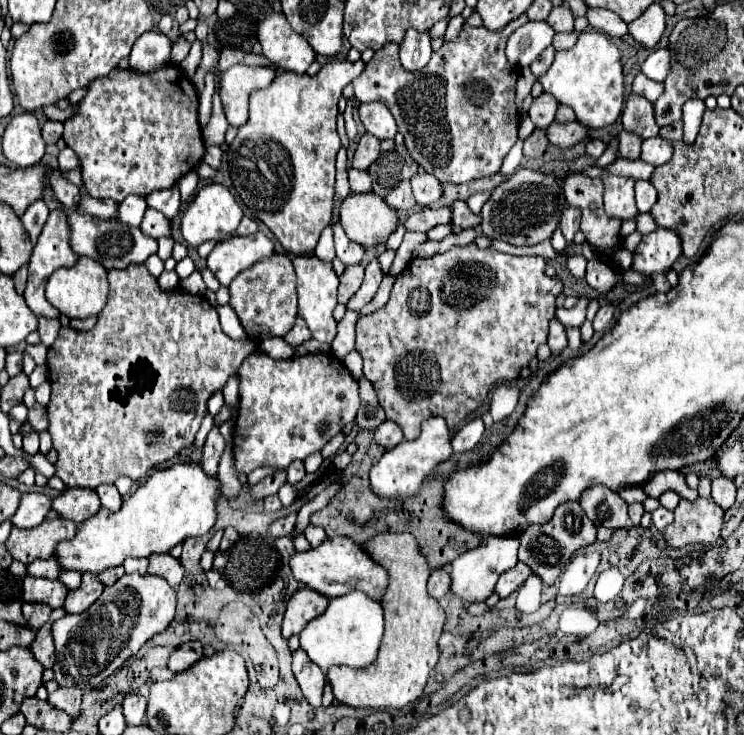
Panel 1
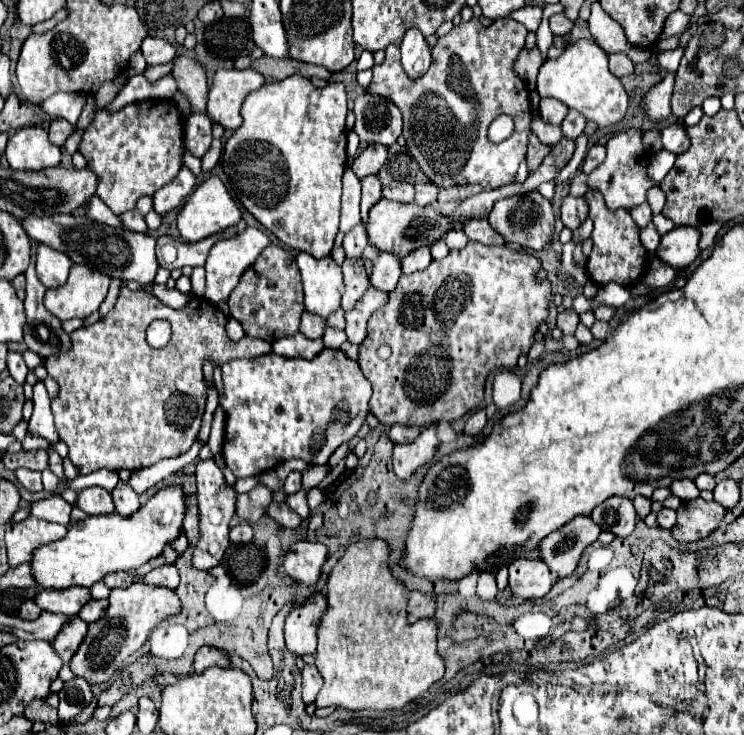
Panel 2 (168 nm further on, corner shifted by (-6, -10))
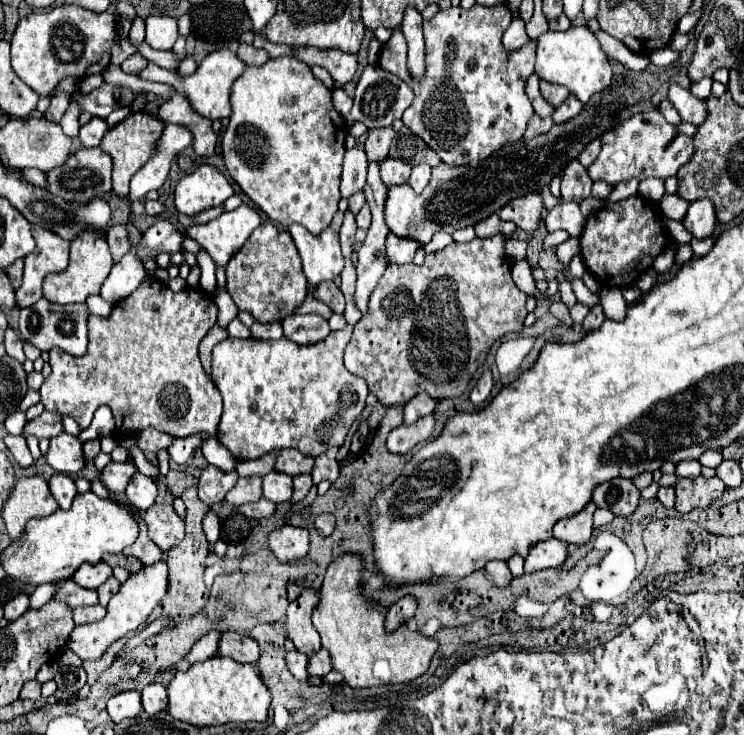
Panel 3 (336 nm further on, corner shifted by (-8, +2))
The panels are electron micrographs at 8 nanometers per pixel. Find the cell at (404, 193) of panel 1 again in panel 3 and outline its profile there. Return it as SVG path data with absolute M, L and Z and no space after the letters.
M383 160L379 162L381 166L381 180L385 182L385 186L395 186L395 184L403 184L409 180L411 176L411 166L401 162L401 160Z

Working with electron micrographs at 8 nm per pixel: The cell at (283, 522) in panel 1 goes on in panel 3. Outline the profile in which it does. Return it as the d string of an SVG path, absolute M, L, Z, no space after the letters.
M269 472L263 478L263 496L273 504L285 504L293 498L293 478L283 472Z

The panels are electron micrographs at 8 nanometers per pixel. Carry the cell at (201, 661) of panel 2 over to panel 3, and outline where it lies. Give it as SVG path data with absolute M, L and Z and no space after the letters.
M227 630L219 638L217 654L219 656L231 656L237 662L251 662L253 664L259 658L259 644L245 634Z

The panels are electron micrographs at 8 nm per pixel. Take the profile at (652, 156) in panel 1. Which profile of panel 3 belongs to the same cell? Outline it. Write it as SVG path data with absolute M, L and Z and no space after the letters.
M673 84L669 88L669 94L667 94L667 100L675 106L675 110L679 112L681 116L681 122L689 122L693 126L701 126L703 120L707 118L707 108L705 108L705 102L695 98L689 90L681 88L679 84Z

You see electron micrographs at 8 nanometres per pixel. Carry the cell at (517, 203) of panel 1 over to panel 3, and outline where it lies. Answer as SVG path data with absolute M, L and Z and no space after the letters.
M529 192L527 196L519 196L499 212L503 220L511 220L517 224L517 228L525 230L529 236L533 236L539 230L541 224L541 212L543 212L543 198L539 192Z

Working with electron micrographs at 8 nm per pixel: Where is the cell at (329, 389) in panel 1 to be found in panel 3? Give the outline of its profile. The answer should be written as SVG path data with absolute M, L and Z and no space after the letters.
M351 326L331 332L325 340L299 346L287 338L279 340L239 340L225 338L213 348L211 378L223 396L223 416L217 440L237 460L257 460L277 448L295 448L307 456L319 456L329 448L339 448L351 424L357 420L367 400L367 382L343 366L343 350L351 340Z

